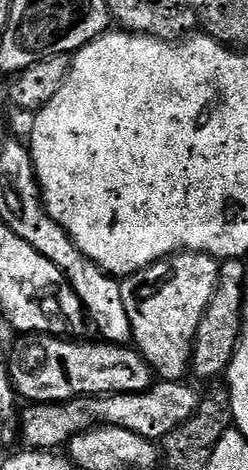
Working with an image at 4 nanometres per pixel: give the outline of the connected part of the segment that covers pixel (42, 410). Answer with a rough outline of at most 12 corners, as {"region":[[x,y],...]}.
{"region":[[188,382],[34,403],[29,449],[61,449],[98,423],[160,441],[197,412]]}

